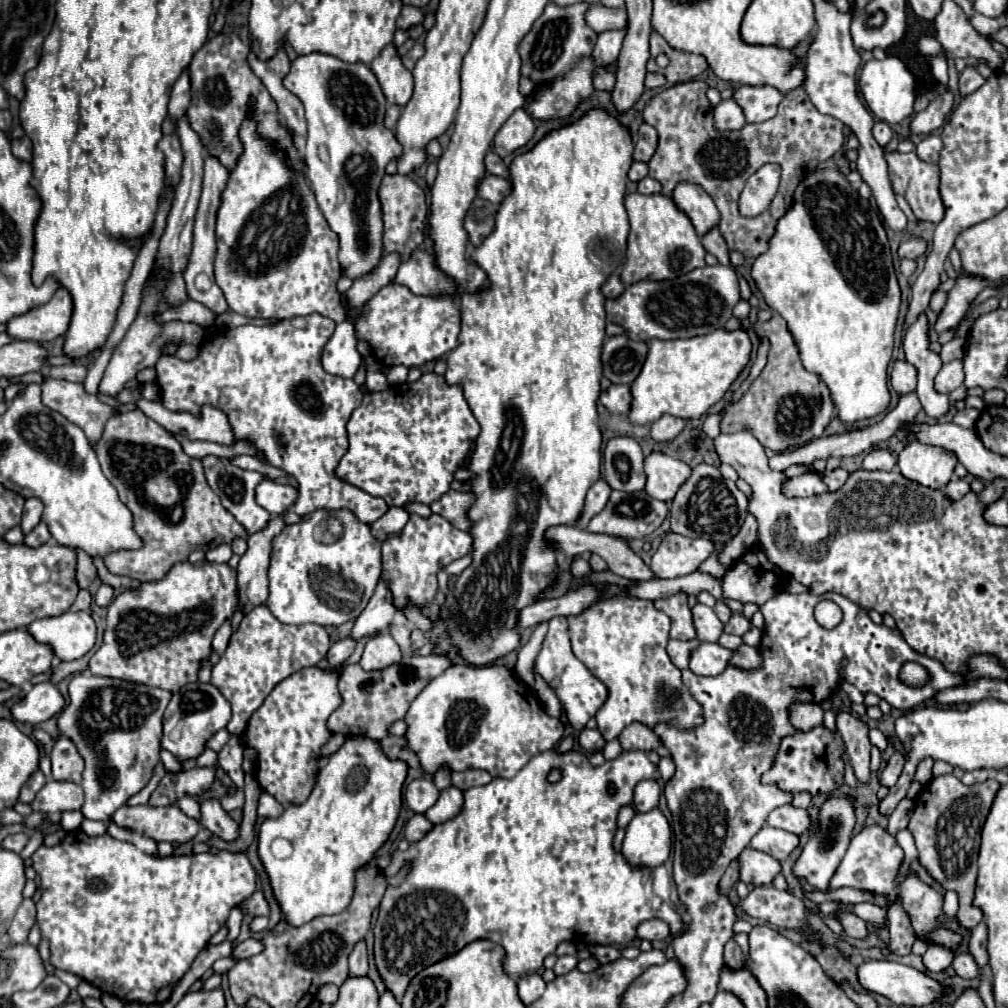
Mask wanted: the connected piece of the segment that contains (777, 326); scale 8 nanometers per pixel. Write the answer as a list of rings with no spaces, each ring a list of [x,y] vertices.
[[[773,313],[771,321],[757,323],[757,331],[767,335],[771,343],[767,365],[753,381],[751,389],[737,403],[727,407],[721,431],[735,433],[749,427],[765,449],[781,453],[783,449],[797,447],[813,437],[819,437],[835,415],[835,403],[831,403],[831,391],[827,391],[827,385],[819,379],[819,375],[801,365],[799,347],[781,315]]]

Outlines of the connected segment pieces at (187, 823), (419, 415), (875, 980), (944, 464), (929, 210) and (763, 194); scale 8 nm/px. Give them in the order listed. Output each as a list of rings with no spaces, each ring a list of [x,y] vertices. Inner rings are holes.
[[[137,805],[137,807],[119,807],[111,819],[117,827],[141,833],[153,841],[169,841],[169,843],[187,843],[191,841],[197,831],[199,823],[187,817],[177,805],[169,807],[151,807],[151,805]]]
[[[423,373],[415,383],[407,381],[391,385],[379,393],[365,393],[361,405],[353,411],[347,423],[349,449],[339,461],[335,473],[339,479],[385,499],[389,507],[405,507],[409,503],[431,505],[451,489],[453,475],[465,463],[477,435],[479,423],[463,399],[463,389],[459,385],[449,385],[443,375]]]
[[[869,961],[863,963],[859,967],[859,983],[873,993],[879,993],[887,999],[891,999],[895,1005],[907,1005],[907,1007],[923,1007],[923,1005],[931,1005],[935,1001],[939,1001],[943,995],[951,993],[949,987],[945,987],[943,983],[935,981],[933,977],[929,977],[927,973],[921,973],[909,965],[897,963],[897,961]]]
[[[919,441],[907,443],[897,457],[897,467],[903,477],[931,489],[943,489],[951,481],[955,465],[957,457],[951,451]]]
[[[897,151],[887,153],[885,159],[889,163],[889,177],[891,177],[891,183],[893,183],[893,191],[907,199],[907,203],[911,205],[917,219],[929,221],[929,223],[939,223],[943,219],[943,215],[945,215],[943,199],[939,195],[939,165],[921,161],[915,155],[915,151],[905,153],[905,155],[901,155]]]
[[[763,165],[755,175],[751,175],[739,197],[739,213],[755,217],[767,211],[769,203],[773,201],[773,193],[779,187],[777,181],[777,165]]]

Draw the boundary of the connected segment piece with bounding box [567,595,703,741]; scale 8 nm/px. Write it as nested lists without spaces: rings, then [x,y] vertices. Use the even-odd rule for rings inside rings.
[[[615,595],[615,599],[603,597],[599,599],[599,603],[587,607],[587,611],[581,611],[579,615],[569,615],[567,621],[569,621],[569,635],[571,635],[575,657],[581,659],[587,665],[587,669],[609,691],[607,701],[597,711],[597,725],[605,741],[619,737],[619,733],[635,721],[643,723],[649,729],[653,729],[659,723],[671,723],[671,727],[679,727],[681,731],[693,731],[695,727],[703,725],[703,707],[699,707],[699,703],[691,699],[691,691],[687,691],[687,685],[681,679],[681,671],[671,663],[667,655],[671,619],[661,611],[657,611],[653,601],[623,599],[623,595]],[[645,647],[651,649],[649,655],[643,651]]]

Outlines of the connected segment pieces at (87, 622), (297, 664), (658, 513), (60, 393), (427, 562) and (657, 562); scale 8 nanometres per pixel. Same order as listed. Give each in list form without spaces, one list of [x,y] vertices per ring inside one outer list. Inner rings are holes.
[[[67,611],[57,617],[37,619],[27,629],[39,643],[49,643],[61,661],[83,657],[97,637],[95,621],[87,611]]]
[[[267,605],[253,607],[231,635],[225,653],[213,665],[211,673],[211,683],[233,707],[233,717],[227,725],[227,731],[231,735],[241,735],[249,715],[263,703],[279,681],[287,679],[299,669],[315,667],[327,655],[327,651],[329,635],[321,625],[283,625],[273,617]]]
[[[613,491],[605,509],[595,515],[589,523],[589,531],[591,533],[609,533],[609,535],[617,535],[617,537],[625,537],[625,539],[643,539],[647,535],[651,535],[667,517],[669,509],[667,503],[659,501],[659,499],[651,499],[645,491],[637,491],[637,493],[623,493],[623,491]]]
[[[47,377],[41,385],[43,389],[43,403],[53,411],[65,415],[71,423],[79,425],[87,439],[95,445],[101,437],[105,421],[111,417],[113,407],[101,403],[95,395],[87,395],[83,385],[71,381],[57,381]]]
[[[411,515],[401,535],[383,541],[383,577],[391,585],[395,607],[399,609],[409,601],[423,607],[429,601],[433,601],[437,593],[437,571],[449,565],[451,561],[469,555],[471,551],[473,551],[471,535],[459,531],[441,515],[431,515],[429,519]]]
[[[667,533],[651,559],[651,571],[657,577],[671,579],[689,575],[715,551],[709,539],[691,539],[677,533]]]

